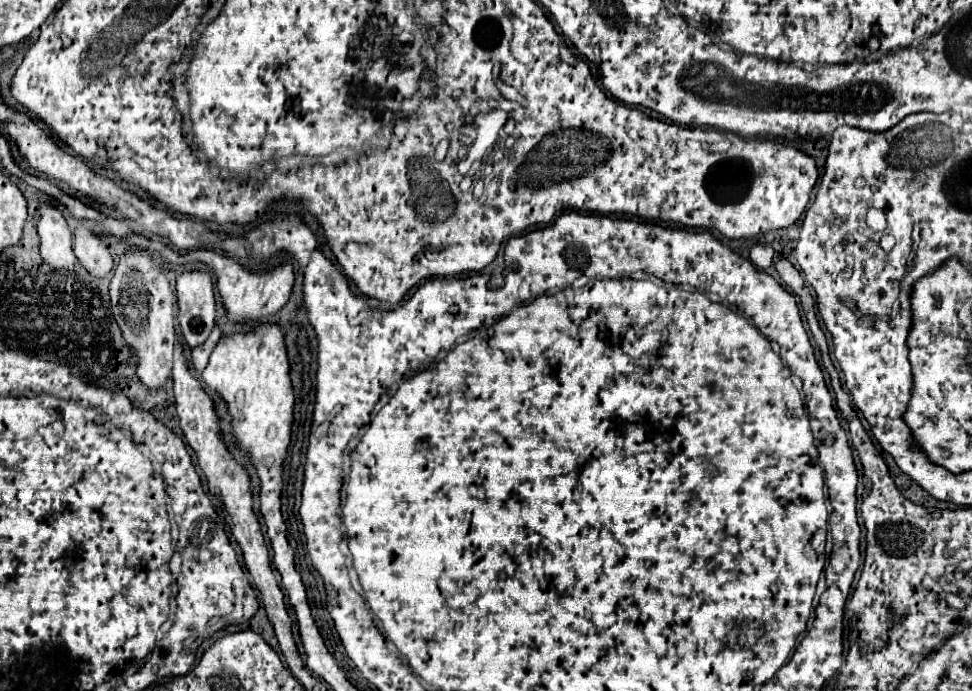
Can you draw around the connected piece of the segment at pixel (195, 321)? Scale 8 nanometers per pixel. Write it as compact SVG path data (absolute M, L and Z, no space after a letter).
M184 271L176 281L178 321L190 347L206 341L214 327L216 299L208 271Z

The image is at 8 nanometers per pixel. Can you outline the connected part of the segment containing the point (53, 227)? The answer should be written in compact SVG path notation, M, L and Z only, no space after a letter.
M40 203L38 211L38 235L42 241L40 253L44 261L48 261L52 269L72 269L76 257L72 251L72 233L66 217L54 203Z

